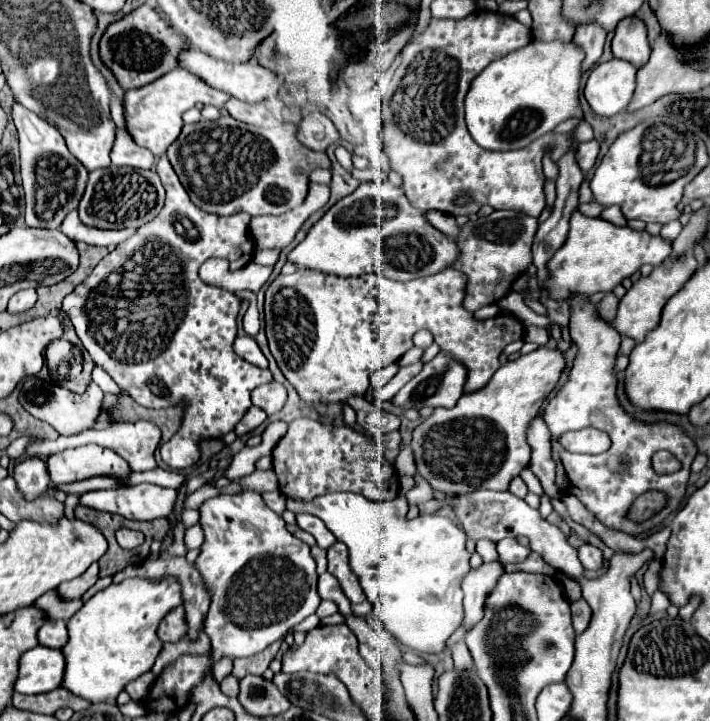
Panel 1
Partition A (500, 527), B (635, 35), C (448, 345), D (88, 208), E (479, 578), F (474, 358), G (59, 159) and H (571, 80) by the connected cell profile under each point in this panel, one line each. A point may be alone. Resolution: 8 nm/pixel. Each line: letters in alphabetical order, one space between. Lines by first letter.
A
B
C F
D
E
G
H

